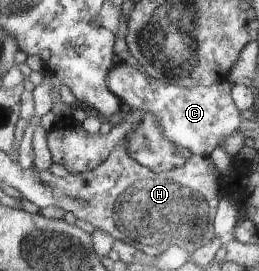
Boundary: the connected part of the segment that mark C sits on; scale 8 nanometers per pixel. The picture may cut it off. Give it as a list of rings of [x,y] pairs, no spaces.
[[[115,64],[108,75],[109,89],[122,101],[129,112],[152,113],[163,130],[165,138],[176,146],[188,149],[192,155],[210,157],[231,134],[243,128],[241,110],[232,96],[232,84],[227,81],[209,87],[185,88],[177,81],[168,82],[149,77],[147,72],[124,64]]]

